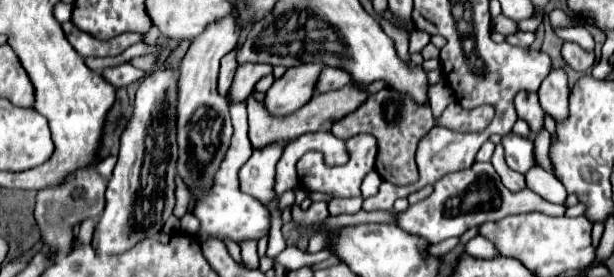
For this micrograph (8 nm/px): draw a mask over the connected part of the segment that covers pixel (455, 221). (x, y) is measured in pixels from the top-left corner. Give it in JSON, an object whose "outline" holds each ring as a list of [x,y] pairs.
{"outline":[[[473,163],[469,169],[455,171],[447,177],[439,179],[435,183],[435,191],[427,199],[419,201],[415,205],[409,205],[409,209],[403,213],[395,213],[395,223],[407,233],[421,235],[431,243],[439,243],[449,237],[459,237],[475,225],[481,225],[487,221],[497,221],[497,219],[503,219],[503,217],[515,215],[515,213],[529,213],[529,211],[541,211],[541,213],[555,215],[555,217],[565,215],[563,205],[549,203],[549,201],[541,199],[537,193],[533,193],[531,189],[511,193],[501,183],[499,173],[493,169],[491,163]]]}

